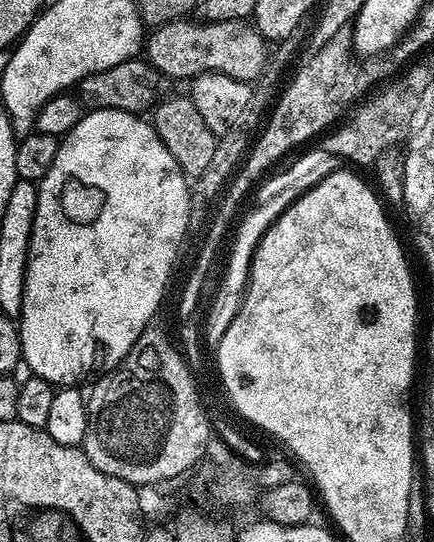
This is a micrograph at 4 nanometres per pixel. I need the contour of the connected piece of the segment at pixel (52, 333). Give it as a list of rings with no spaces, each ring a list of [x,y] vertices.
[[[89,110],[82,113],[75,126],[60,139],[60,143],[59,152],[55,152],[55,164],[51,164],[51,172],[43,176],[37,187],[38,206],[35,208],[34,228],[30,236],[19,329],[24,365],[26,367],[29,365],[33,369],[30,371],[36,377],[52,382],[54,387],[77,388],[82,385],[80,382],[88,383],[94,376],[116,370],[119,363],[127,356],[127,352],[131,352],[135,340],[139,340],[145,327],[156,319],[153,317],[161,306],[165,285],[173,274],[176,250],[188,228],[191,186],[179,164],[175,164],[175,156],[171,156],[163,140],[159,140],[152,121],[136,114],[128,114],[122,110]]]

